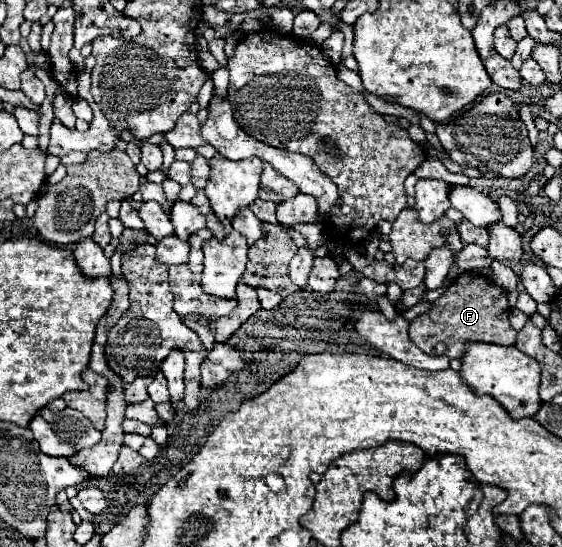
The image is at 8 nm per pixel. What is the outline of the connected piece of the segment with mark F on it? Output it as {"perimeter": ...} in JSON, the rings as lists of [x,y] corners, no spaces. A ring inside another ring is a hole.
{"perimeter":[[[460,275],[448,291],[434,301],[432,309],[418,315],[410,323],[410,339],[430,355],[448,355],[450,359],[460,359],[466,353],[468,343],[496,343],[514,345],[516,331],[508,323],[508,293],[500,289],[494,281],[482,275]]]}

